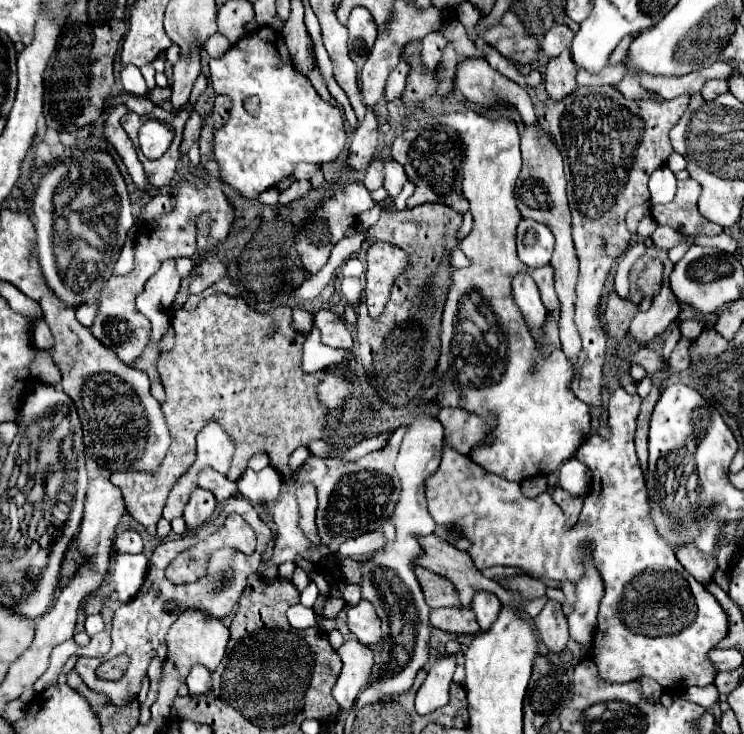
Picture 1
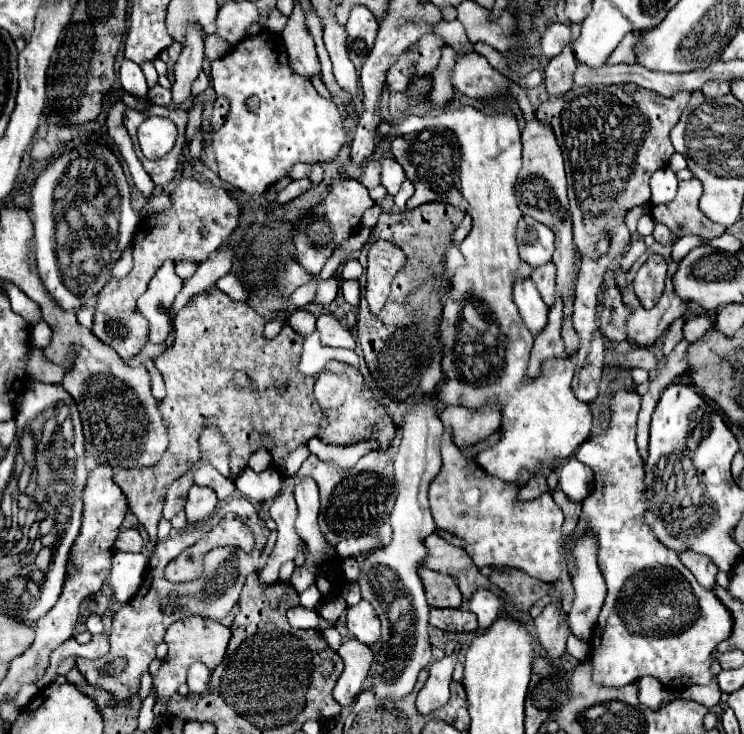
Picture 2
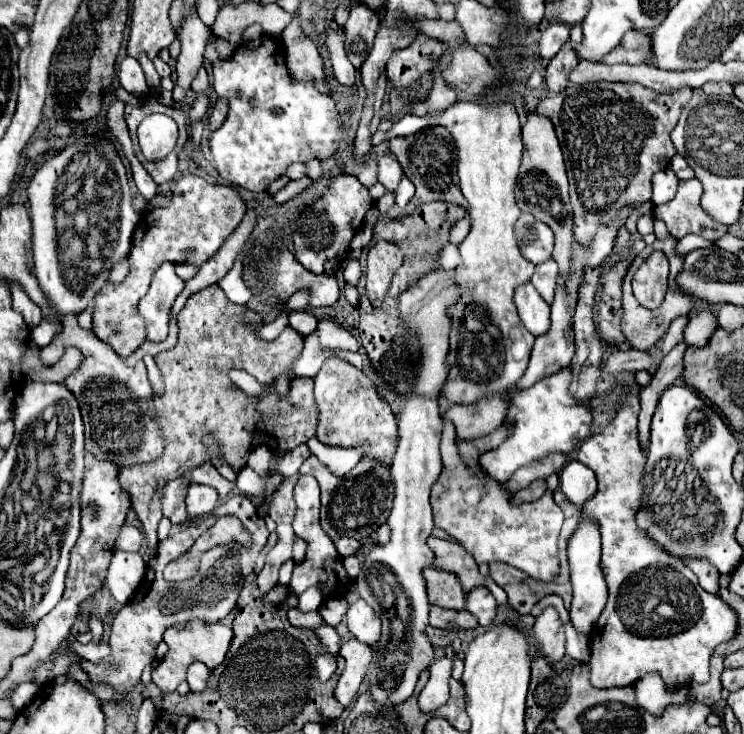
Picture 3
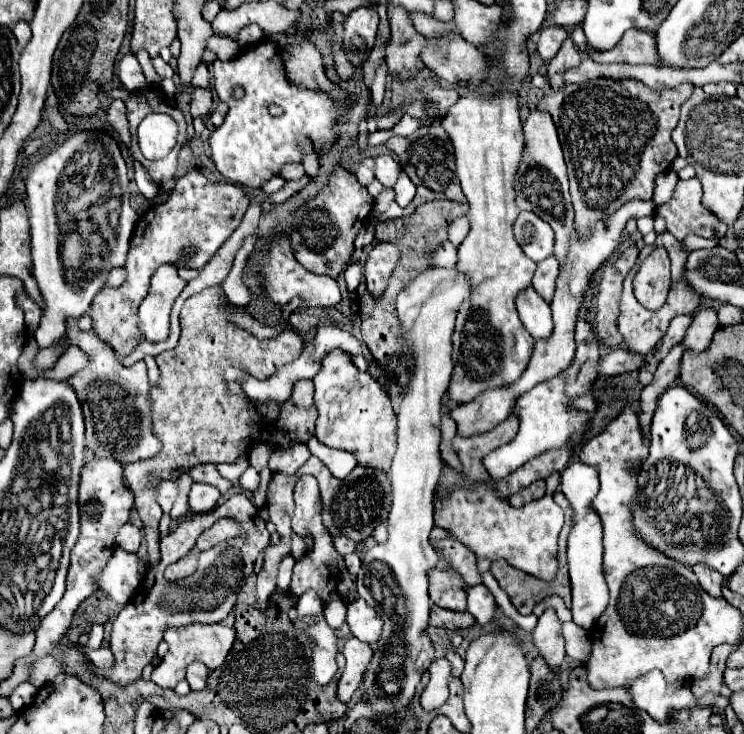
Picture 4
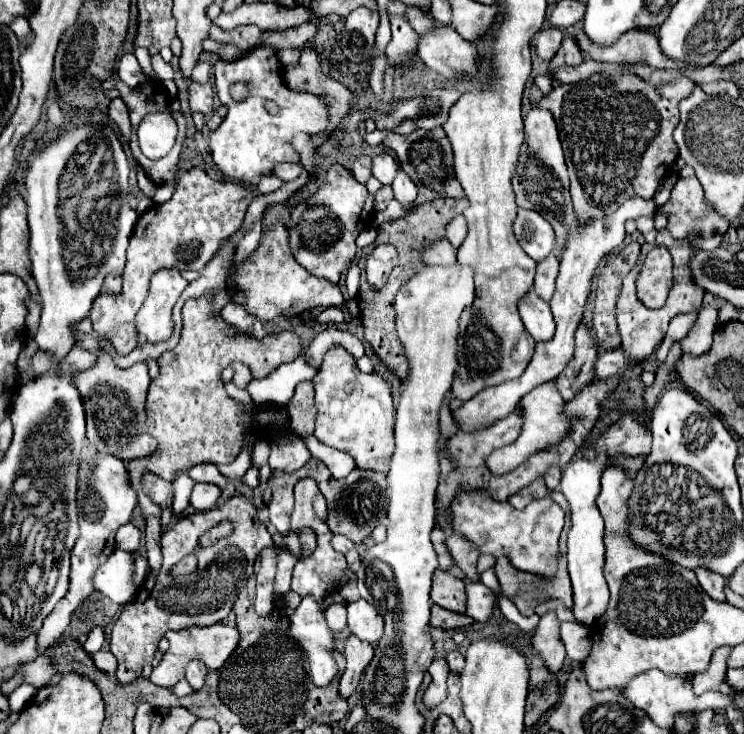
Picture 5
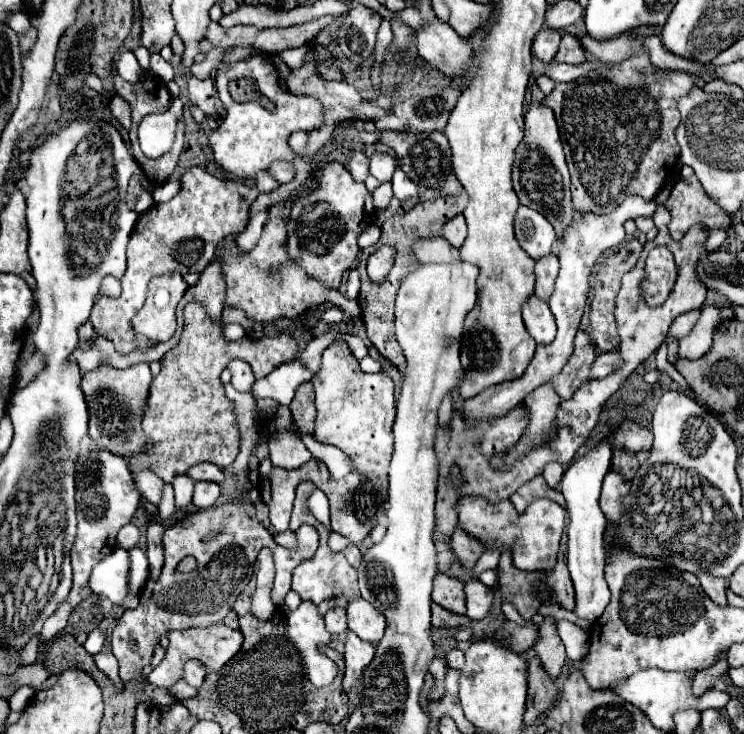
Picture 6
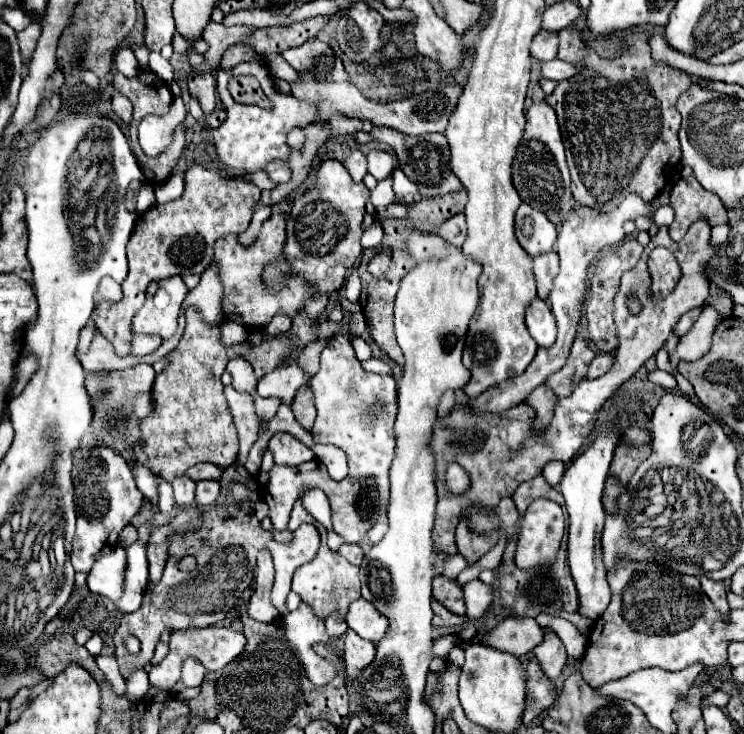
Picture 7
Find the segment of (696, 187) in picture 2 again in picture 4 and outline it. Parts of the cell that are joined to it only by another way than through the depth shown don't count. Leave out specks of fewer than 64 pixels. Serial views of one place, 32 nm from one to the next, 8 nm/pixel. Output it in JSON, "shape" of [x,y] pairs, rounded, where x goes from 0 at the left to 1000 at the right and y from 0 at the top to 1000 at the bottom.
{"shape":[[[938,243],[911,245],[901,275],[882,283],[882,292],[895,300],[898,316],[917,327],[925,319],[944,324],[973,324],[978,308],[944,281],[944,251]]]}

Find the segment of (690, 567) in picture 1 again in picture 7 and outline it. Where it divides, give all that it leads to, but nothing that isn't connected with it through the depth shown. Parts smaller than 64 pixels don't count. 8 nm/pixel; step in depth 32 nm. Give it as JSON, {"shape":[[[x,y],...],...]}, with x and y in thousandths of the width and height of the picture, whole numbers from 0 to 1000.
{"shape":[[[952,785],[941,787],[944,804],[949,807],[949,812],[957,817],[957,823],[968,831],[968,834],[978,834],[978,820],[976,820],[976,798],[970,790],[957,790]]]}

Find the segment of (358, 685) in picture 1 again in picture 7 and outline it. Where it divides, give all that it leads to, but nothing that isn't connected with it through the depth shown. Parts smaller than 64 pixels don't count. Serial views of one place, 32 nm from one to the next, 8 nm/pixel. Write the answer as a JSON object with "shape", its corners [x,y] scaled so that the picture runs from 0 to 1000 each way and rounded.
{"shape":[[[468,858],[462,872],[462,905],[465,905],[465,924],[478,926],[484,916],[503,899],[503,877],[484,869],[478,861]]]}

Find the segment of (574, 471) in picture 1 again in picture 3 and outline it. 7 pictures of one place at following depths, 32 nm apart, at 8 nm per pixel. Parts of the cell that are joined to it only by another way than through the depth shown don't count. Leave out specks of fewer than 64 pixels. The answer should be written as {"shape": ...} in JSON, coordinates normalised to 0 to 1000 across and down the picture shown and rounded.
{"shape":[[[761,632],[753,643],[753,668],[782,695],[785,684],[801,673],[801,646],[785,632]]]}

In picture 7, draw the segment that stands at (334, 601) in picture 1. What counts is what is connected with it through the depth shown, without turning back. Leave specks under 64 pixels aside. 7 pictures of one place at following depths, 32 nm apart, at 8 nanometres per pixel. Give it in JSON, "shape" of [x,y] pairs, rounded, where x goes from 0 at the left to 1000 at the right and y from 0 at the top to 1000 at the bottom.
{"shape":[[[444,837],[444,839],[438,842],[438,861],[441,861],[446,869],[460,866],[462,858],[468,858],[468,853],[465,853],[465,845],[462,845],[460,839],[454,839],[454,837]]]}

